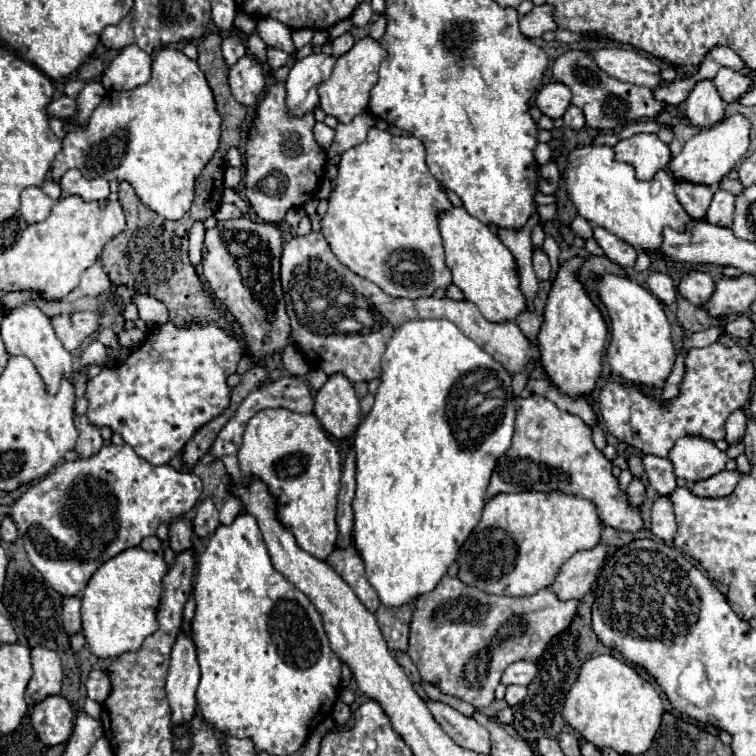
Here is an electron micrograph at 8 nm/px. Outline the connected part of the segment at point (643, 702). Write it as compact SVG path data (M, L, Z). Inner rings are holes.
M612 655L588 659L562 707L564 719L598 749L612 747L620 755L642 755L652 745L664 713L662 699L652 683L644 681L634 667Z

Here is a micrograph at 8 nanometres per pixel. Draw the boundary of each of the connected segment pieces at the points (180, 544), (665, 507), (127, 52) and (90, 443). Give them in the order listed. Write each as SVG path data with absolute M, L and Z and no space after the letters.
M178 519L170 523L170 547L176 555L192 547L192 537L194 537L194 531L188 519Z
M658 497L654 499L652 505L652 527L650 531L662 539L664 543L672 543L676 535L676 519L672 511L672 503L668 497Z
M128 45L106 67L102 75L102 85L108 91L122 91L144 85L150 79L150 65L152 57L148 53L144 53L136 45Z
M76 415L74 417L76 427L78 427L78 441L76 441L76 453L78 457L92 457L96 451L102 447L102 437L100 437L100 427L88 423L86 415Z

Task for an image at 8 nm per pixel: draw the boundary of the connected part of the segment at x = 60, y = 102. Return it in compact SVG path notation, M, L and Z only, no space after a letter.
M62 95L60 99L54 99L48 105L48 115L58 117L58 119L64 119L64 121L70 119L72 115L76 115L76 99L66 97L66 95Z

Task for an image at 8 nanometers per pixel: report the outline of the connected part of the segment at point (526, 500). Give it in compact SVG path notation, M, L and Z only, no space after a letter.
M524 491L524 493L500 493L486 503L480 523L460 549L460 573L458 579L466 585L478 587L494 595L534 595L536 591L550 587L560 567L582 549L592 549L600 543L602 521L596 515L596 505L576 495L564 495L560 491Z

